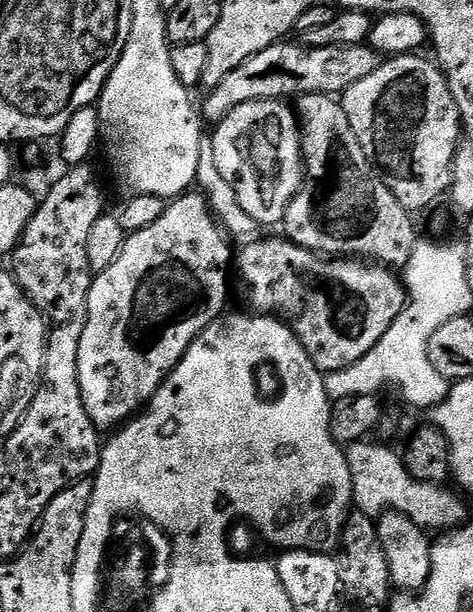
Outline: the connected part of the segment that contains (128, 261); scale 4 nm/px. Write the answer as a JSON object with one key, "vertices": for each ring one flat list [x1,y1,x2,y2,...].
{"vertices":[[187,192,167,205,164,216,160,216,160,220,156,220,156,224,148,224,148,228,140,228,140,232,129,235,120,256,116,256,116,260,112,260,112,264,108,264,108,268,104,268,104,272,93,275,88,296,88,316,84,324,84,336,80,336,78,371,80,372,80,392,84,400,84,408,88,408,88,416,92,416,95,426,118,428,127,420,135,417,149,402,150,397,160,389,163,380,174,371,176,364,180,364,180,360,186,355,191,344,227,309,227,307,225,308,226,269,229,266,231,269,232,266,232,250,230,254,230,246,226,241,228,241,227,235,220,229,205,194]]}

